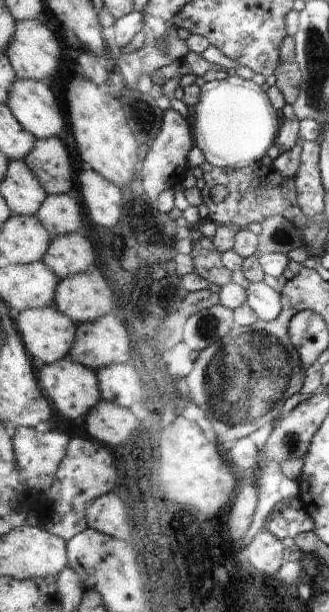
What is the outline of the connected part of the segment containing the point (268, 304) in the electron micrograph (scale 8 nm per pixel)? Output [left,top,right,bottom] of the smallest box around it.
[247,282,283,321]

